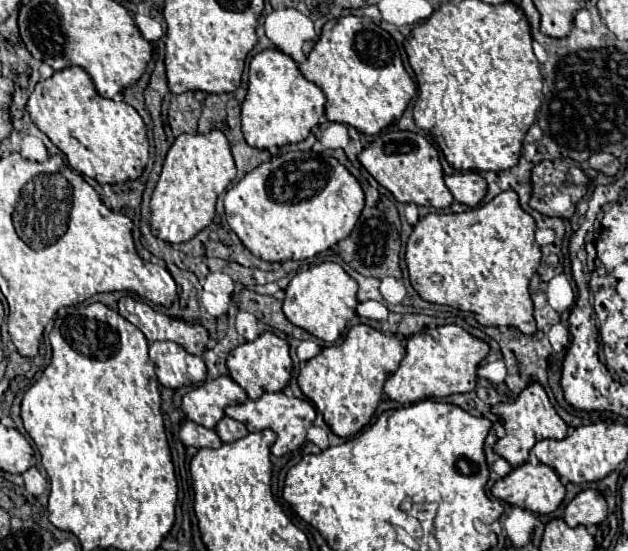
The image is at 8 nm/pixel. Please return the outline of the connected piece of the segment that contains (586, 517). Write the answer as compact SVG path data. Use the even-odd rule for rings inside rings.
M586 488L580 490L564 508L564 520L568 526L578 526L578 524L600 524L608 514L608 506L604 496L594 490Z

